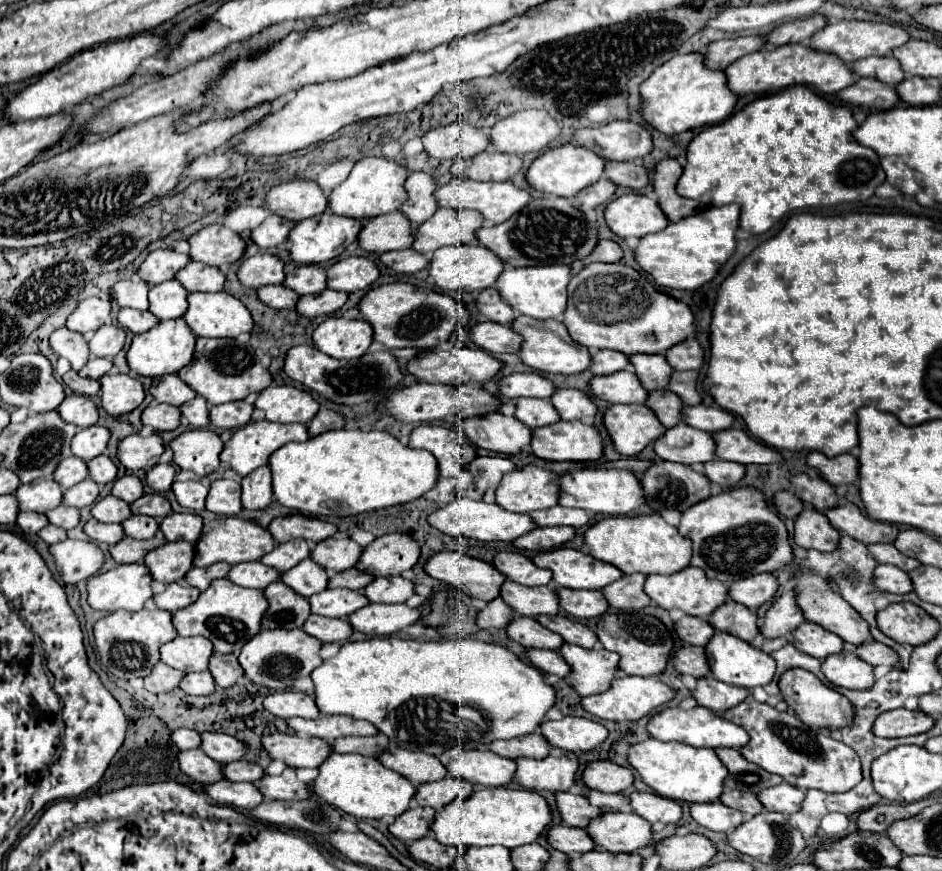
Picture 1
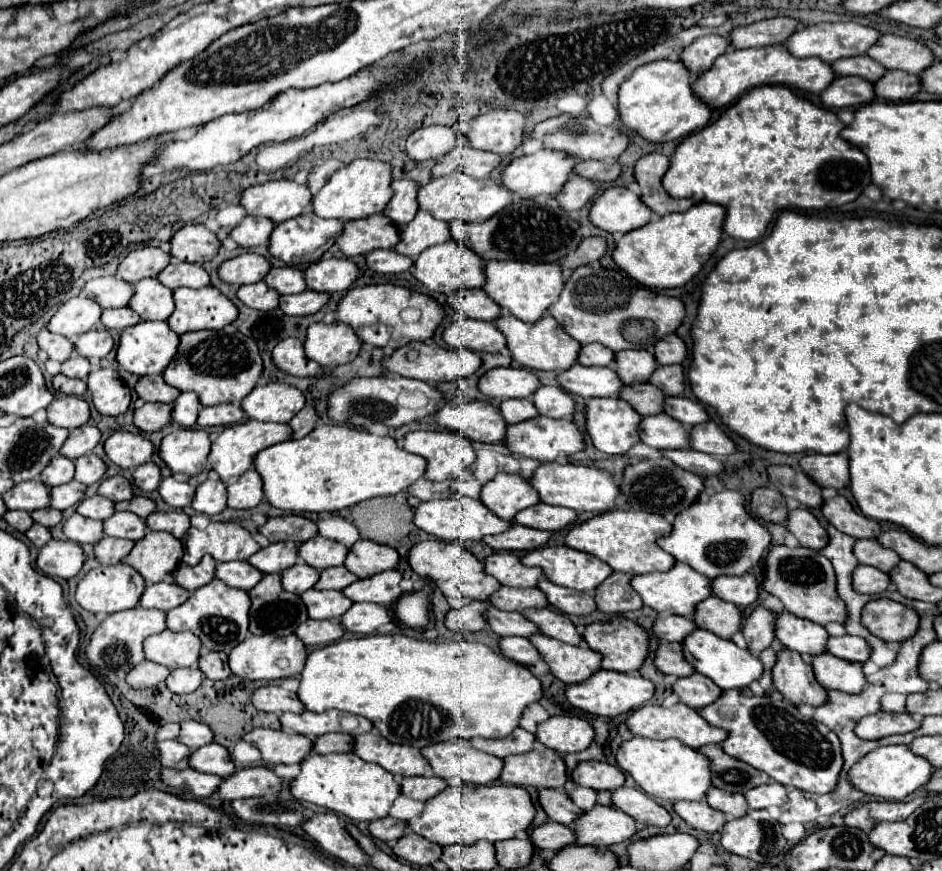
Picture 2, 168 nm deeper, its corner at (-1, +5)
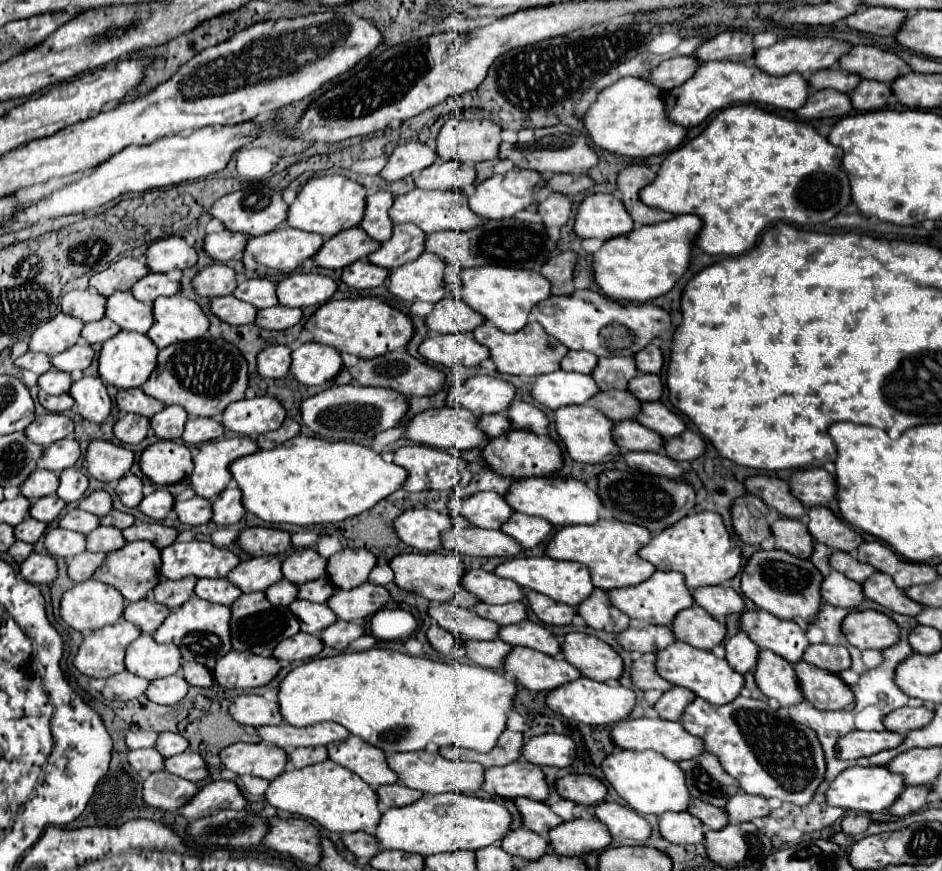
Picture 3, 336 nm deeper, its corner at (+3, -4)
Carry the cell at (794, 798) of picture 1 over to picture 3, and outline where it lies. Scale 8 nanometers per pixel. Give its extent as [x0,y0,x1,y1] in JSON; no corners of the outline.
[725,794,771,822]

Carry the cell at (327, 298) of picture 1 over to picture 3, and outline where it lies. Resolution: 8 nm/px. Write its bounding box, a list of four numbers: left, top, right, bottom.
[255,306,303,330]

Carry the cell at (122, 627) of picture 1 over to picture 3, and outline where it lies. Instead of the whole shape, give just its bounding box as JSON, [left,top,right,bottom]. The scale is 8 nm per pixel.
[73,620,139,678]

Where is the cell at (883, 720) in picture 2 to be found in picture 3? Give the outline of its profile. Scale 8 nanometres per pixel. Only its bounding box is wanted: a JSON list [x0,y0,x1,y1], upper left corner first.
[837,730,905,760]

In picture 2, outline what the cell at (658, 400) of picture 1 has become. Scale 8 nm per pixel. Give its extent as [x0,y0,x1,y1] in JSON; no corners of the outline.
[619,383,665,415]

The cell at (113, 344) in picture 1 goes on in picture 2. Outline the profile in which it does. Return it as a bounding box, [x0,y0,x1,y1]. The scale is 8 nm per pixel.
[73,329,113,359]

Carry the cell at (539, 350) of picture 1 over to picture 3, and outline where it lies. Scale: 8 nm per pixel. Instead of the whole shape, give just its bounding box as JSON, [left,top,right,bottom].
[473,322,569,376]

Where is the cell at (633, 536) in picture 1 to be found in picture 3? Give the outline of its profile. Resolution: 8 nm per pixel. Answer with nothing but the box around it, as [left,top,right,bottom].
[547,520,655,588]

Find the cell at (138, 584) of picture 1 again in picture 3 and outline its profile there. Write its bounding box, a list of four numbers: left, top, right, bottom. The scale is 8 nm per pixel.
[61,578,125,630]

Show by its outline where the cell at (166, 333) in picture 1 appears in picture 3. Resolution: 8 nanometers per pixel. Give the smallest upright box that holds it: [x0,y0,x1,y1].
[99,330,159,388]

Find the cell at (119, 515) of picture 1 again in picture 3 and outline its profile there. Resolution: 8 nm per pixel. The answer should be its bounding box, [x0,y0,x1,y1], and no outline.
[59,508,99,534]

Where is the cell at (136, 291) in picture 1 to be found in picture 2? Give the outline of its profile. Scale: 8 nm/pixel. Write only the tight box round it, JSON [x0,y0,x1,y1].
[83,277,131,309]

